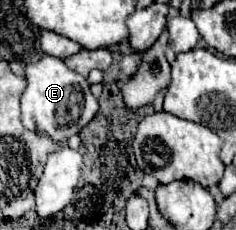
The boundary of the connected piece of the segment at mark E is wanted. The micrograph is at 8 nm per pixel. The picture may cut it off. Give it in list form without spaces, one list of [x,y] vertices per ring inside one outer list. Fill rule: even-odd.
[[[43,56],[39,62],[29,64],[25,68],[27,88],[21,96],[21,120],[29,130],[49,136],[53,142],[69,140],[77,136],[87,122],[91,122],[99,110],[97,98],[91,94],[87,80],[69,70],[63,60],[53,56]]]

